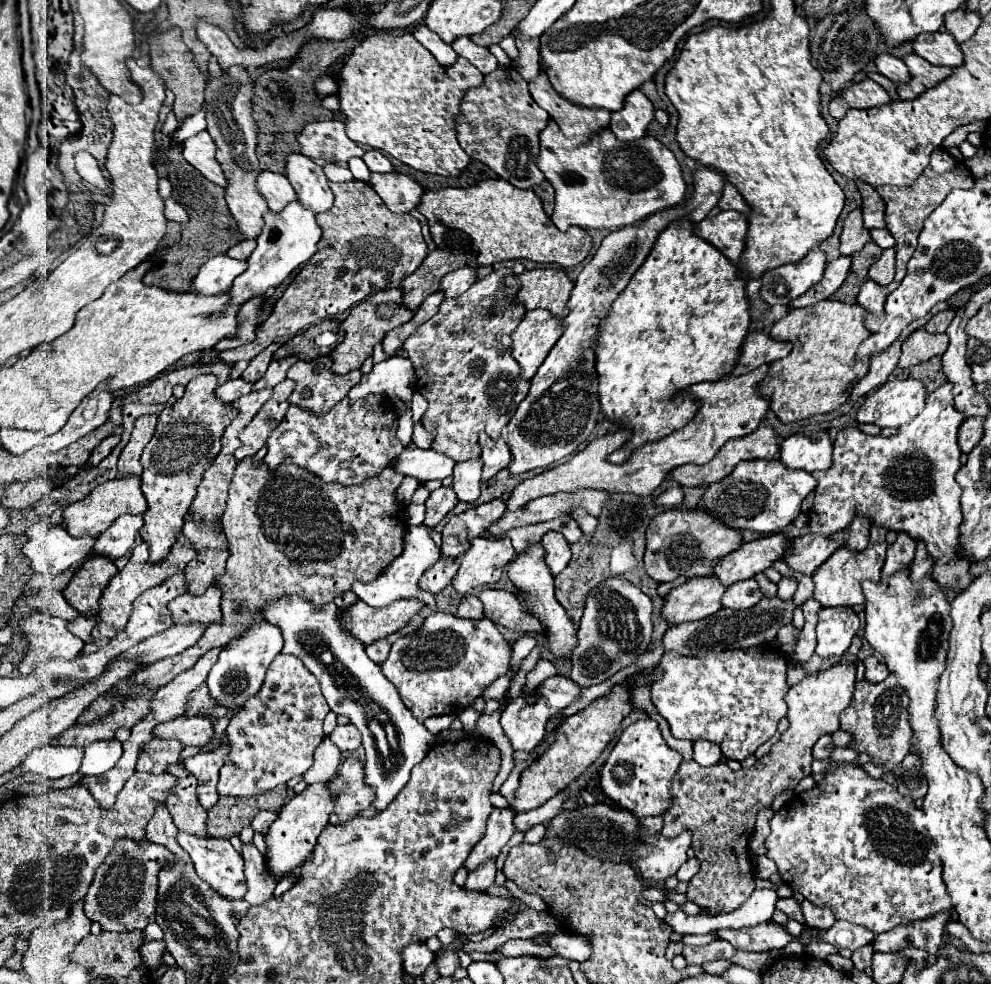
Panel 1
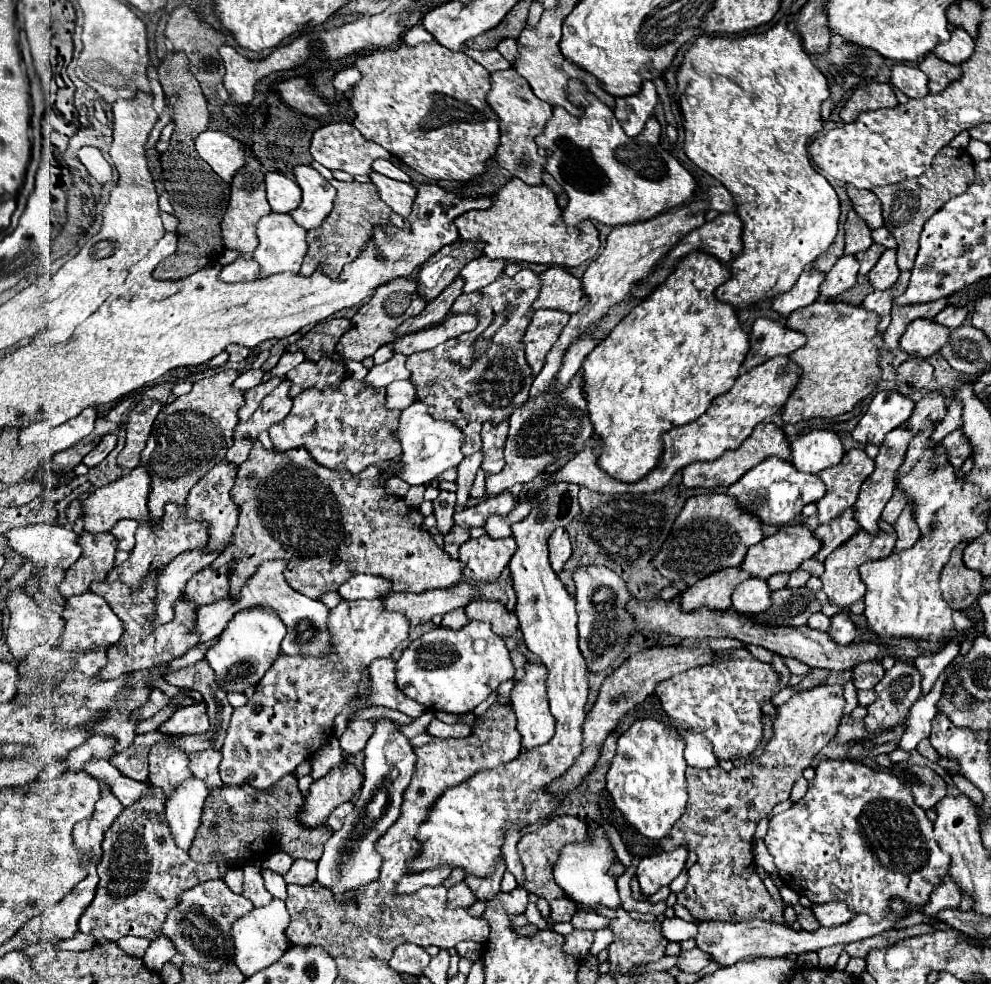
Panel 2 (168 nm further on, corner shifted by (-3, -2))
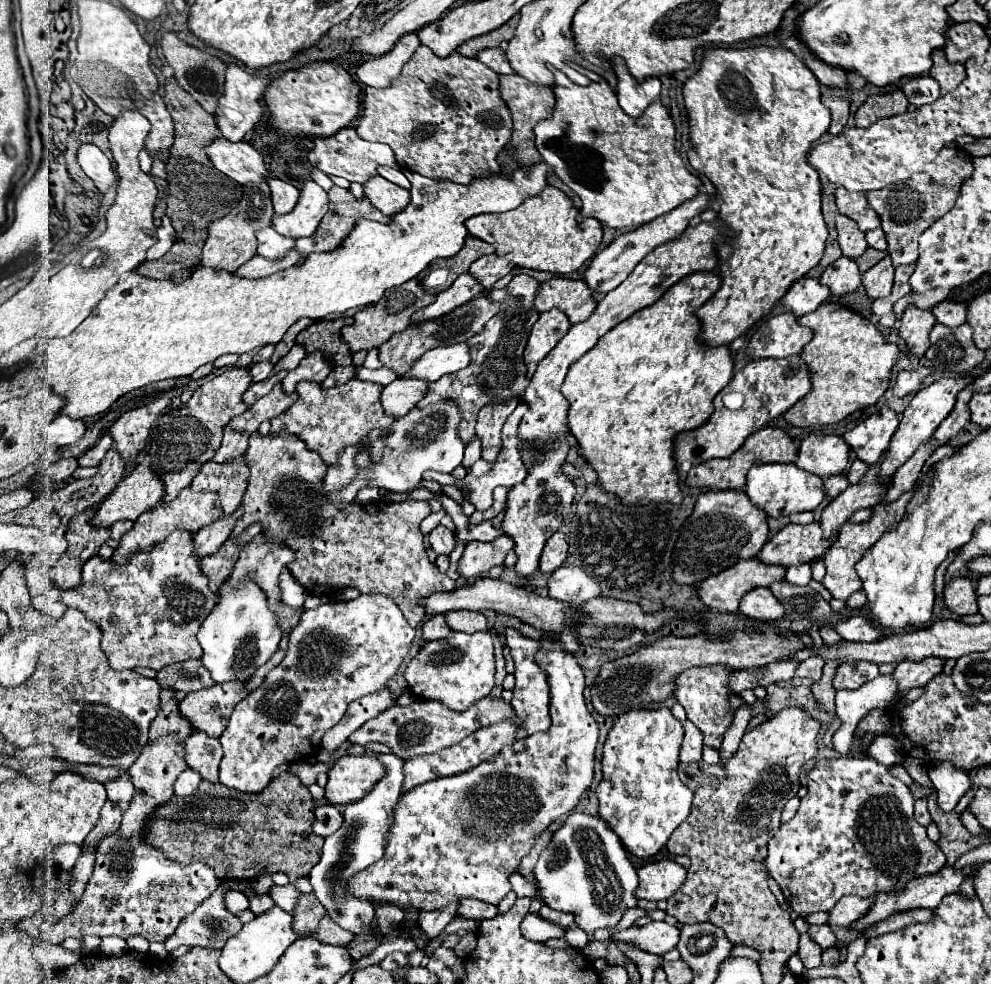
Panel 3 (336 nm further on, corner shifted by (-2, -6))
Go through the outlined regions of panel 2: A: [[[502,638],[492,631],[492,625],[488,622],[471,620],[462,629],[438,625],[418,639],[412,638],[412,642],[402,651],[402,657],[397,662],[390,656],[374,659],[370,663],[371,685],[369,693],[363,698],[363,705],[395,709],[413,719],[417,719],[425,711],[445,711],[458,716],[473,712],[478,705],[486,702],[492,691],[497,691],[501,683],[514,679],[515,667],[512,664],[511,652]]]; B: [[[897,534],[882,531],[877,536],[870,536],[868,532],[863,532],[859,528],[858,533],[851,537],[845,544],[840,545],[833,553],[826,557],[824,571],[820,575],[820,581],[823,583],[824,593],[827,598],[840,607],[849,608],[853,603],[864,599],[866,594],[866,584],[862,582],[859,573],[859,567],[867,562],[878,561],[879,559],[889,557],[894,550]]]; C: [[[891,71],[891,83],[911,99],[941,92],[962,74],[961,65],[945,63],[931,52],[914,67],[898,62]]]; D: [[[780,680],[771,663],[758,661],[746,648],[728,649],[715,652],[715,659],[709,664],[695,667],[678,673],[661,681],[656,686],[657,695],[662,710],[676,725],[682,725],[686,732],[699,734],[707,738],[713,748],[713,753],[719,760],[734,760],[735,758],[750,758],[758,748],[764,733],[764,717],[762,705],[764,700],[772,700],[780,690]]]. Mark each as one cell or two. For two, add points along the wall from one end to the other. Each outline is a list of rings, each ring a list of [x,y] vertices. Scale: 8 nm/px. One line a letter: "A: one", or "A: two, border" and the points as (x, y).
A: two, border (396, 662), (394, 668), (395, 685), (425, 710)
B: one
C: two, border (917, 65), (925, 74), (929, 93)
D: one

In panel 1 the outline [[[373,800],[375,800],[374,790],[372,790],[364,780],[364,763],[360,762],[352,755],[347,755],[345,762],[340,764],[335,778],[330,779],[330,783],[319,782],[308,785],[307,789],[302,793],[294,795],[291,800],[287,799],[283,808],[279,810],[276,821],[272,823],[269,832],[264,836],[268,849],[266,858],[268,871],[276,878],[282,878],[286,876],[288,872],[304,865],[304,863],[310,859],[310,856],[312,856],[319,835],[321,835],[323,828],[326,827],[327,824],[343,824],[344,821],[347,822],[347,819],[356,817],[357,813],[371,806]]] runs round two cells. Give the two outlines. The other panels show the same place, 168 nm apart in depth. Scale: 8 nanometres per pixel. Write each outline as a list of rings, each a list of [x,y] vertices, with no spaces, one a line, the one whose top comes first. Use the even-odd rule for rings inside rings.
[[[347,755],[345,762],[340,764],[335,778],[330,779],[329,788],[334,795],[330,824],[347,822],[375,800],[374,790],[364,780],[364,763],[352,755]]]
[[[329,783],[308,785],[302,793],[284,803],[278,817],[269,828],[264,839],[268,849],[266,866],[276,878],[282,878],[297,867],[304,865],[316,847],[323,828],[330,824],[330,816],[334,811],[334,795],[331,794]]]

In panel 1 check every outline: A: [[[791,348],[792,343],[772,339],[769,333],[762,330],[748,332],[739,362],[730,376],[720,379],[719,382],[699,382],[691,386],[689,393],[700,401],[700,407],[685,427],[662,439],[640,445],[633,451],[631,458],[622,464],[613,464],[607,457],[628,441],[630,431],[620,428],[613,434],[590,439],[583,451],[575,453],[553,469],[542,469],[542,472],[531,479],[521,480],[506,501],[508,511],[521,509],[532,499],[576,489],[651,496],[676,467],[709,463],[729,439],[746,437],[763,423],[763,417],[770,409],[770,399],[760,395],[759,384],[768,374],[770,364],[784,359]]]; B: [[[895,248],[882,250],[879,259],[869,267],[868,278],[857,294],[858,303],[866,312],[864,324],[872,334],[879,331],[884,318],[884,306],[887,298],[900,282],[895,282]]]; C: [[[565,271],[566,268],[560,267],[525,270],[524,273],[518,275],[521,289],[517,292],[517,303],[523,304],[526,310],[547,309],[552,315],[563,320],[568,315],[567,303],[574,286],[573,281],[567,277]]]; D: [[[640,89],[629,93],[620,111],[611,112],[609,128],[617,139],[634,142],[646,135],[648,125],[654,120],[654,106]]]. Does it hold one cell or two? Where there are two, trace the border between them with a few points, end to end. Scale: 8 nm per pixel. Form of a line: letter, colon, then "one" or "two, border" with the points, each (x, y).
A: two, border (769, 364), (763, 363), (743, 374), (730, 376)
B: two, border (867, 279), (871, 278), (880, 283), (888, 283), (893, 280)
C: one
D: one

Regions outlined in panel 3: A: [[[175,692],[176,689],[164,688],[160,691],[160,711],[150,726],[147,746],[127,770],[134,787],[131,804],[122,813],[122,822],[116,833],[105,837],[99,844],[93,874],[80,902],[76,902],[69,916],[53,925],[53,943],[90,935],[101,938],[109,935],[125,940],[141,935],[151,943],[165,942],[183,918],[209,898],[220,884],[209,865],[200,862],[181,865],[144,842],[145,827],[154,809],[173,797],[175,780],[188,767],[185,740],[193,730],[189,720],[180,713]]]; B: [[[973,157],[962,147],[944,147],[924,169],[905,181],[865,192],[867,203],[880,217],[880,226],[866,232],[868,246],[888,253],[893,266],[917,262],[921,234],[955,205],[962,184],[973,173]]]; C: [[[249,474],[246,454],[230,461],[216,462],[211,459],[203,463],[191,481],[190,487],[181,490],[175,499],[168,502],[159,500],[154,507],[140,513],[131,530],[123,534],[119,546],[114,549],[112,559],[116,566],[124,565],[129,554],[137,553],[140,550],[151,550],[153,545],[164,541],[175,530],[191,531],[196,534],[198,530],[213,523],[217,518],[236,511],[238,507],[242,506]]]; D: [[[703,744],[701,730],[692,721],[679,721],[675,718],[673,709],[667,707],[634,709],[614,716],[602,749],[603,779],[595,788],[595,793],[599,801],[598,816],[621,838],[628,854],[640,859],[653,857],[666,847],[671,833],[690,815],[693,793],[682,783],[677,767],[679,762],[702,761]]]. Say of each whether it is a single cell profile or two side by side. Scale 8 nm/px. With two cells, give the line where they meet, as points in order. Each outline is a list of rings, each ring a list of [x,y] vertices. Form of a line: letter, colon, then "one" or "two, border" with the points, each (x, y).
A: two, border (149, 740), (159, 735), (175, 732), (184, 741)
B: two, border (879, 226), (882, 228), (886, 240), (886, 251)
C: two, border (189, 488), (195, 491), (208, 490), (214, 492), (217, 495), (216, 503), (224, 514)
D: two, border (682, 723), (683, 732), (678, 750), (680, 761)

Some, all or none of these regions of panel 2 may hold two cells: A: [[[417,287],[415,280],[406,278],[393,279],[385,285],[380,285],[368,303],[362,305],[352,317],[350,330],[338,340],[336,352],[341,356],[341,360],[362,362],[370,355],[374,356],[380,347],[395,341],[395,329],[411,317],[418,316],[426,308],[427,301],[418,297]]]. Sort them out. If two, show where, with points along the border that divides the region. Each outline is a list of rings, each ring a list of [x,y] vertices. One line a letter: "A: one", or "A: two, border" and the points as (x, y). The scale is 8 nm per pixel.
A: one

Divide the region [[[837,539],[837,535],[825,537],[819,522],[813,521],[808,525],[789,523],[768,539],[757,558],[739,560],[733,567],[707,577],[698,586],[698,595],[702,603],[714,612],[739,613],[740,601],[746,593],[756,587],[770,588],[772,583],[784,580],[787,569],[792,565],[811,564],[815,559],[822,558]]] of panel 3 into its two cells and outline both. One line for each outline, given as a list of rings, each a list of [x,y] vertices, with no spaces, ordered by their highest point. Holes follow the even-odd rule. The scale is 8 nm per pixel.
[[[813,521],[808,525],[785,525],[774,537],[768,539],[757,558],[770,565],[801,565],[822,558],[831,548],[837,535],[825,537],[820,523]]]
[[[758,558],[739,560],[733,567],[702,581],[698,586],[698,595],[708,609],[714,612],[736,614],[739,613],[740,601],[746,593],[756,587],[770,588],[772,583],[784,580],[787,569],[788,567],[783,565],[762,563]]]

